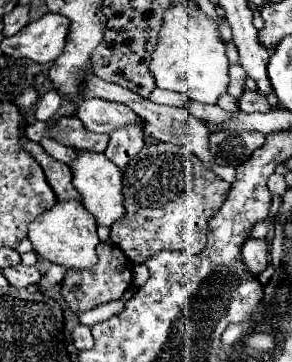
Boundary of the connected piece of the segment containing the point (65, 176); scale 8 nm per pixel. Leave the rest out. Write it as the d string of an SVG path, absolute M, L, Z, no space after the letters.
M23 136L23 142L21 142L21 144L23 144L25 150L31 152L31 154L35 156L35 160L41 164L41 168L43 168L43 172L45 172L45 176L47 176L47 182L49 182L49 186L53 188L53 192L55 192L55 196L57 196L59 202L65 202L65 200L81 200L81 194L79 194L79 192L73 188L73 184L71 184L71 168L69 168L67 164L61 164L61 162L53 160L53 158L43 150L41 144L31 142L31 140L27 140L25 136Z

